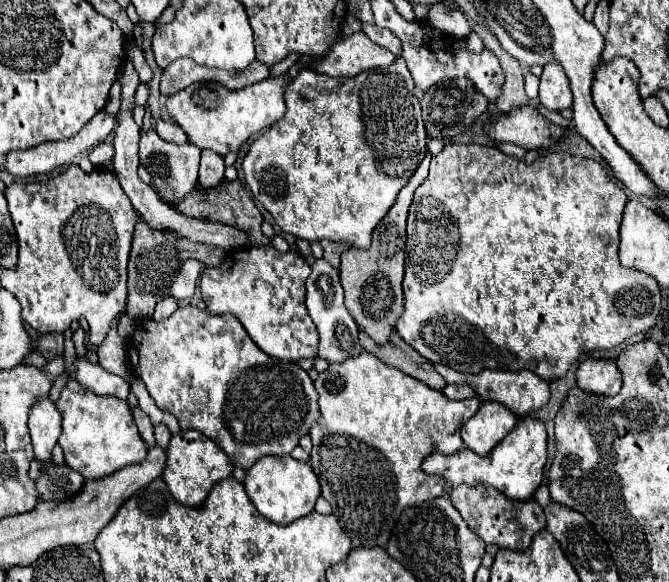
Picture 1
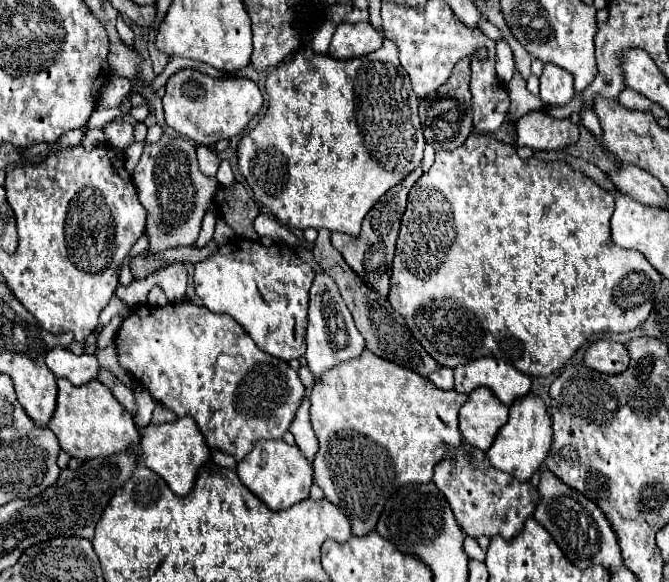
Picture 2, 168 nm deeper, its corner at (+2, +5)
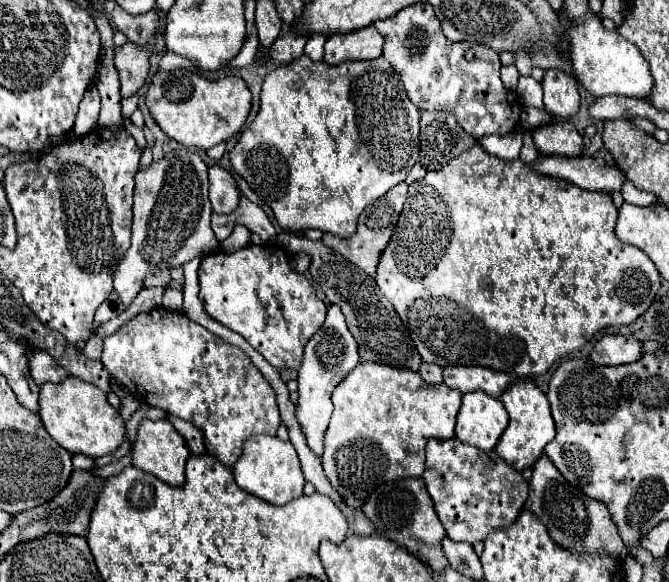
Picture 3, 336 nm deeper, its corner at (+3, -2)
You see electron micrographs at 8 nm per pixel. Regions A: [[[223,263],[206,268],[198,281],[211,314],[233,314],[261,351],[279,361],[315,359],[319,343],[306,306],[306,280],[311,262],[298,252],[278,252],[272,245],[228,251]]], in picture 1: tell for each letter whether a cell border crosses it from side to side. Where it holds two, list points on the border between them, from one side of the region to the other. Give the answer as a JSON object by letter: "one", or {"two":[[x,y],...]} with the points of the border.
{"A":"one"}

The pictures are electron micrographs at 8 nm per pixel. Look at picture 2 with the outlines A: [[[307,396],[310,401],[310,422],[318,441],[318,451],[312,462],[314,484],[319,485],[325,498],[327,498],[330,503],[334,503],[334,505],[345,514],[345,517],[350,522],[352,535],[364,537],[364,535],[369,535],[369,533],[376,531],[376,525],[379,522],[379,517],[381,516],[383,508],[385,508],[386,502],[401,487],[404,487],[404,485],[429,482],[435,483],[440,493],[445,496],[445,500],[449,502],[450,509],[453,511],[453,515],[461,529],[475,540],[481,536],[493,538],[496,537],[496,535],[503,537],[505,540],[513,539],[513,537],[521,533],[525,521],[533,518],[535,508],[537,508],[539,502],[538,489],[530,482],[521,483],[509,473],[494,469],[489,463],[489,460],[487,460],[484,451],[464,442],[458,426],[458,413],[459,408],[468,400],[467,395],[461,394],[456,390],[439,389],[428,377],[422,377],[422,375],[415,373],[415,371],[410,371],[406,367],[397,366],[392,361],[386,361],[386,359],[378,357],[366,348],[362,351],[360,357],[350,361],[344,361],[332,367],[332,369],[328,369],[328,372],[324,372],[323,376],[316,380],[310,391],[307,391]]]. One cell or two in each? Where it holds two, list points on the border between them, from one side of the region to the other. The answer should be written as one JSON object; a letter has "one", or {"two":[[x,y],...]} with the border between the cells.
{"A":{"two":[[464,442],[453,452],[449,453],[434,468],[432,481]]}}

